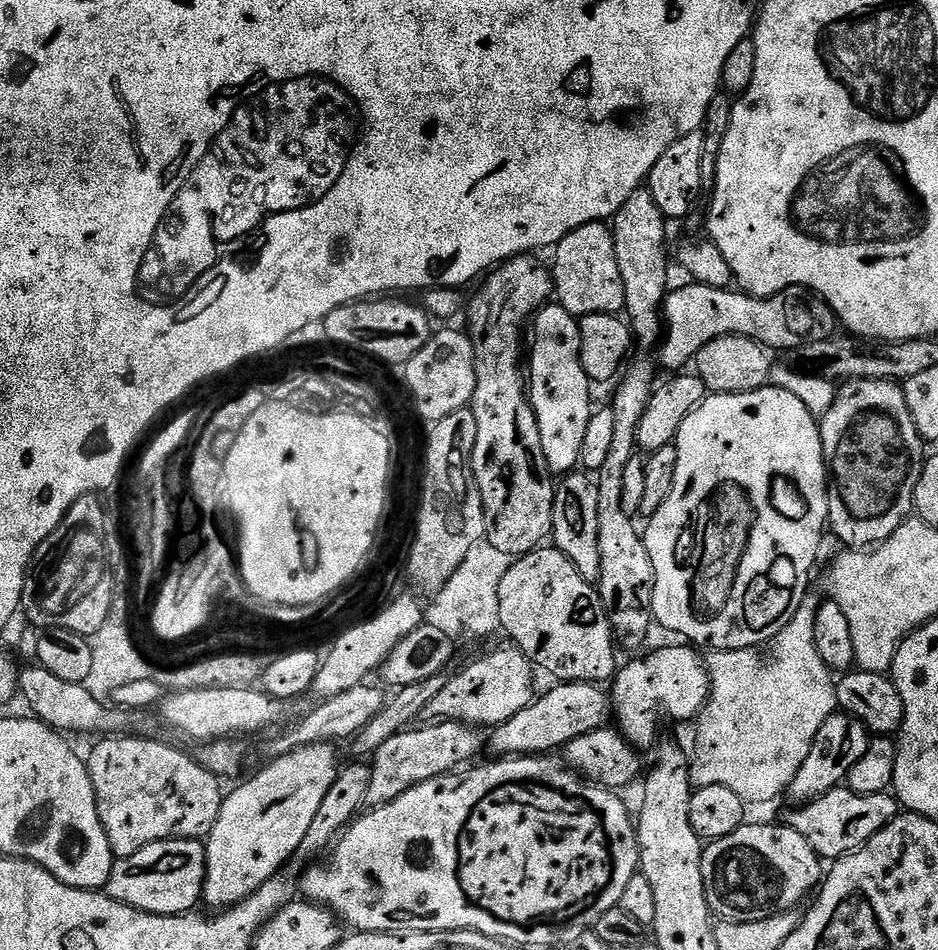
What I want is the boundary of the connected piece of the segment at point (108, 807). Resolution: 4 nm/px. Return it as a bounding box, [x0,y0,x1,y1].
[86,734,225,860]

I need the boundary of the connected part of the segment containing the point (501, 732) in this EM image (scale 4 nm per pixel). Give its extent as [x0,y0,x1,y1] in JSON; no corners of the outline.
[486,682,614,758]

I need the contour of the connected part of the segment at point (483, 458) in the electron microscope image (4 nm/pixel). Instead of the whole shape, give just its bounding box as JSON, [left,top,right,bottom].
[466,254,556,558]

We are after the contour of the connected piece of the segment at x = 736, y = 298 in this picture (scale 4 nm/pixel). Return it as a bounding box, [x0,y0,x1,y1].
[659,282,838,370]

